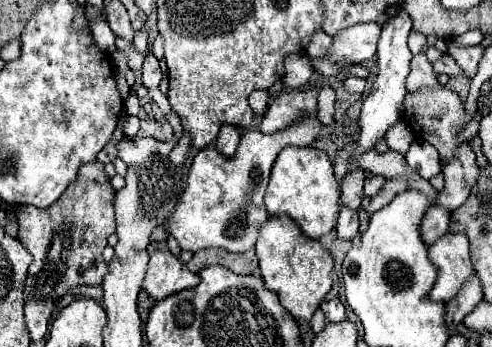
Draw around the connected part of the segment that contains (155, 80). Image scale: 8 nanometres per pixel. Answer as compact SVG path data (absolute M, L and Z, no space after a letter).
M148 51L144 67L142 67L142 83L150 89L150 87L158 87L160 79L162 79L162 71L160 71L158 59Z

